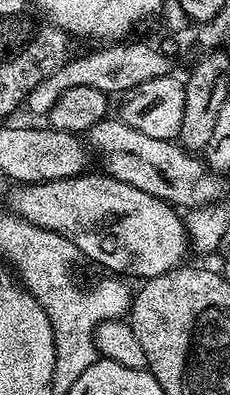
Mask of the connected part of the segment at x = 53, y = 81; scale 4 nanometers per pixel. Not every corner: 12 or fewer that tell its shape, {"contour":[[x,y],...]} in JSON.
{"contour":[[130,39],[73,56],[30,91],[43,118],[70,87],[124,95],[167,77],[173,58]]}

